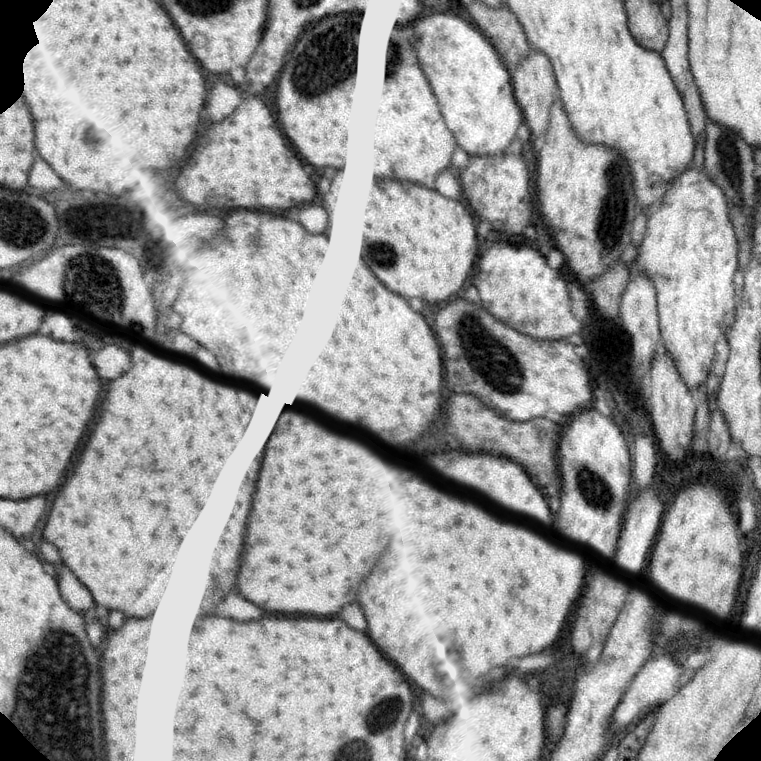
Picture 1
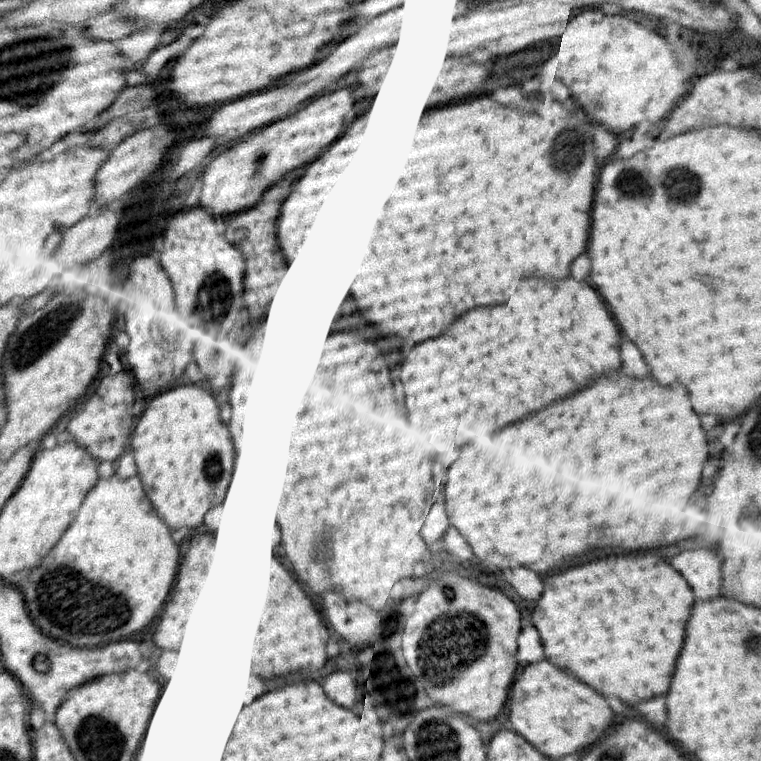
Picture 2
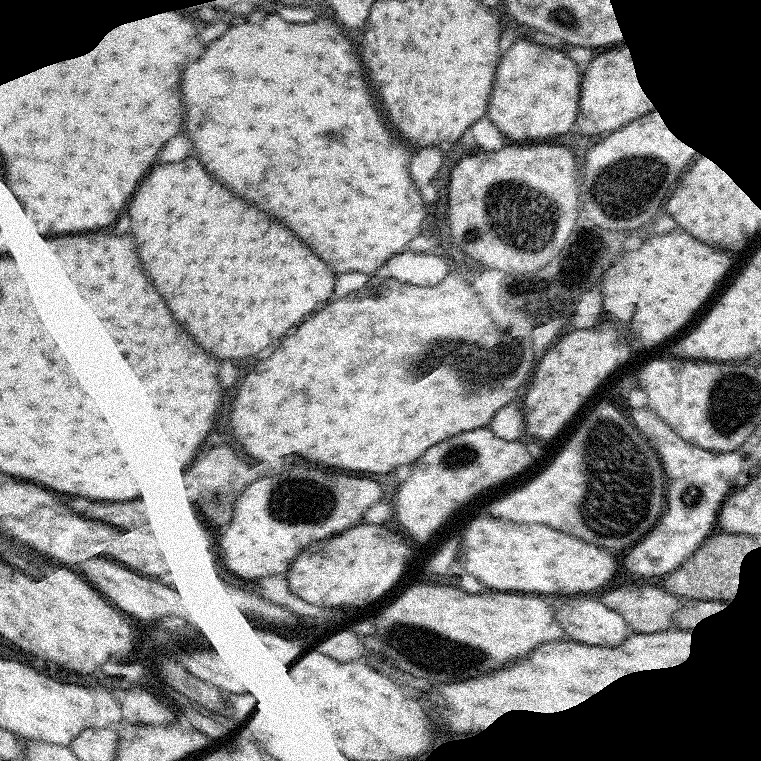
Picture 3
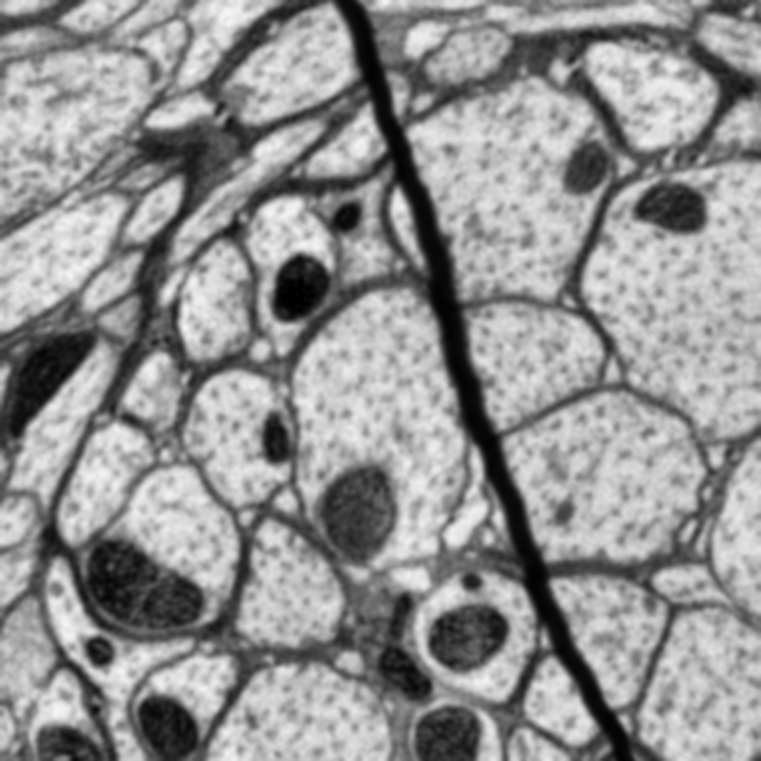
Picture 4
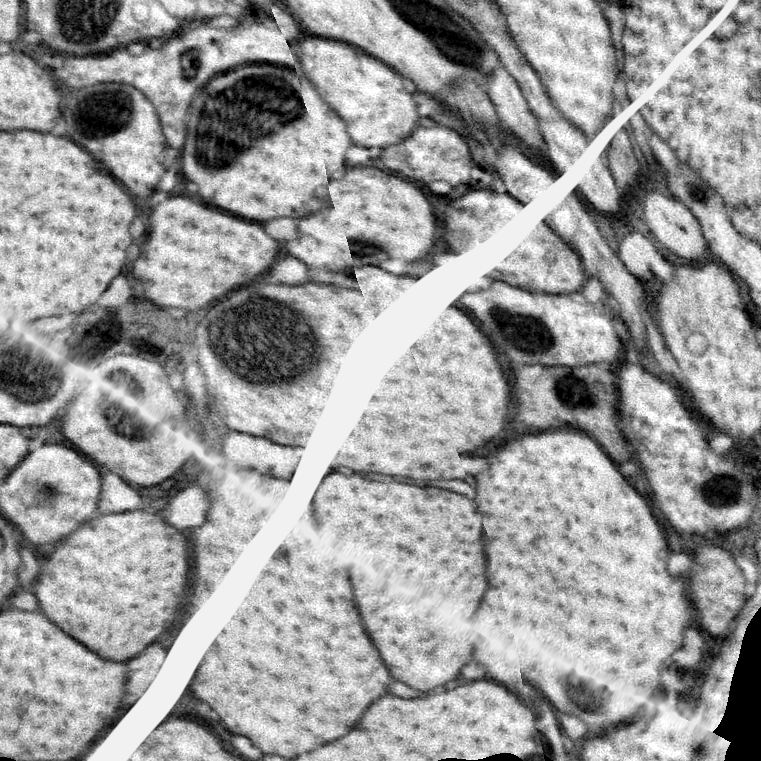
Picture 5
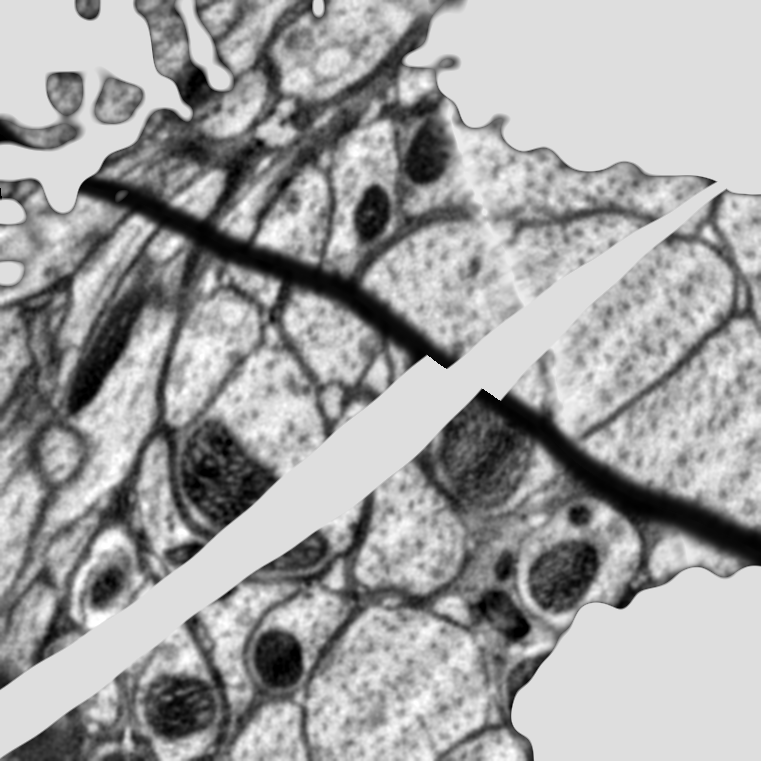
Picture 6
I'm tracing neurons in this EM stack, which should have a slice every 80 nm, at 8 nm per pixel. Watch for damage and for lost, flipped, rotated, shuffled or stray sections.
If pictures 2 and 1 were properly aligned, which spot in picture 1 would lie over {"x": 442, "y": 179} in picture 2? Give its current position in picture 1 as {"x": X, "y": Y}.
{"x": 524, "y": 560}

